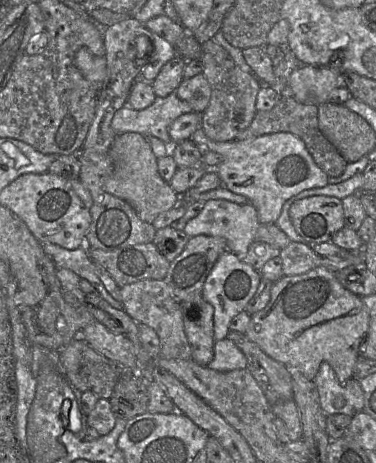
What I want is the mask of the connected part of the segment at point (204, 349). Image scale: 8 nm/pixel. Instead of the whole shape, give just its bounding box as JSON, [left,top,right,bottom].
[181,293,214,366]

